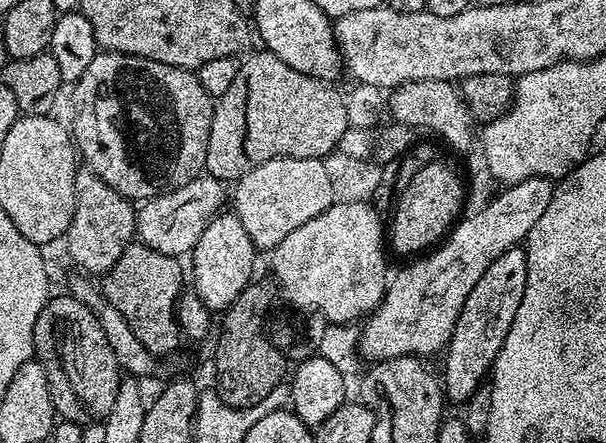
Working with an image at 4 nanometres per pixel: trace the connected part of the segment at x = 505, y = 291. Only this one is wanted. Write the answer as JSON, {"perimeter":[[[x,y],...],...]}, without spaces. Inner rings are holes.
{"perimeter":[[[513,246],[487,267],[481,279],[467,295],[443,353],[445,359],[443,375],[441,371],[441,386],[444,396],[450,402],[466,402],[488,376],[491,367],[494,366],[496,353],[500,351],[505,336],[516,319],[522,294],[525,293],[527,277],[526,252],[518,246]]]}

